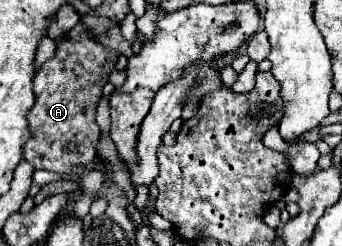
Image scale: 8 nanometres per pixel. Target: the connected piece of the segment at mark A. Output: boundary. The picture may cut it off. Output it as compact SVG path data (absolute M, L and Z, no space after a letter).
M77 22L63 38L55 40L55 44L55 56L49 58L33 78L37 96L35 106L27 112L31 138L23 144L23 158L37 170L81 174L87 168L91 170L97 158L95 146L99 142L99 126L95 122L95 108L121 54L103 50L103 46L91 38L83 22Z

